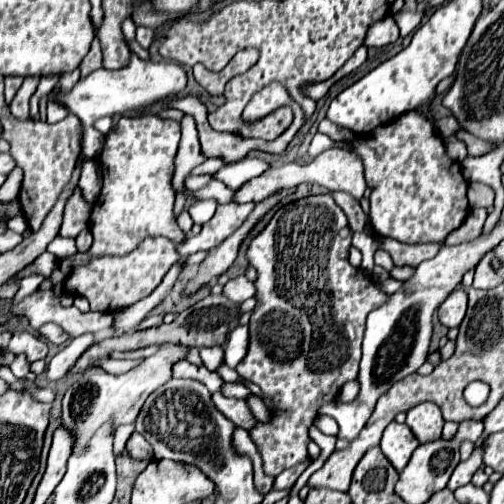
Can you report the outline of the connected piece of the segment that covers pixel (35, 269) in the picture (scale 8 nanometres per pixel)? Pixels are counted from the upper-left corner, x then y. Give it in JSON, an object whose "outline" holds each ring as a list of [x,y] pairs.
{"outline":[[[44,251],[42,255],[38,255],[24,271],[20,271],[18,275],[14,275],[12,277],[12,281],[20,281],[22,277],[28,277],[28,275],[34,275],[34,273],[38,273],[38,275],[44,275],[44,277],[48,277],[54,269],[58,269],[58,265],[60,265],[60,261],[58,261],[58,257],[54,257],[52,253],[48,253],[48,251]]]}

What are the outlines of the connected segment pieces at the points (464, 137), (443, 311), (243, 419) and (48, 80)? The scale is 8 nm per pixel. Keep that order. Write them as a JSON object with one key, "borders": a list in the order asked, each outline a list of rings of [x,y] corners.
{"borders":[[[[464,129],[456,131],[456,137],[468,145],[468,155],[484,155],[484,153],[488,153],[488,151],[494,149],[494,143],[486,143],[486,141],[482,141],[482,139],[470,135],[470,133],[464,131]]],[[[454,289],[438,309],[440,323],[446,327],[458,327],[466,315],[466,307],[468,307],[468,293],[464,289]]],[[[212,393],[212,401],[234,425],[242,425],[244,429],[248,429],[256,421],[244,399],[228,399],[222,393]]],[[[54,75],[40,77],[38,89],[36,89],[36,93],[32,95],[32,99],[30,99],[30,113],[32,113],[32,117],[34,117],[34,119],[36,119],[36,115],[38,115],[38,105],[40,105],[40,99],[42,99],[44,95],[48,95],[48,93],[50,93],[56,85],[58,85],[58,77],[54,77]]]]}

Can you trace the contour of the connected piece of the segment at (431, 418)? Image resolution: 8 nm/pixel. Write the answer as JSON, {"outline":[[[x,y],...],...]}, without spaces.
{"outline":[[[430,401],[420,403],[408,411],[406,425],[412,429],[412,433],[420,443],[432,441],[434,437],[442,435],[442,425],[444,425],[442,411],[436,403]]]}

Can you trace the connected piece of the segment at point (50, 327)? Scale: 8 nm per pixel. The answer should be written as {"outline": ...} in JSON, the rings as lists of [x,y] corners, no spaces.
{"outline":[[[48,323],[48,325],[40,327],[40,335],[50,343],[64,343],[64,331],[54,323]]]}

